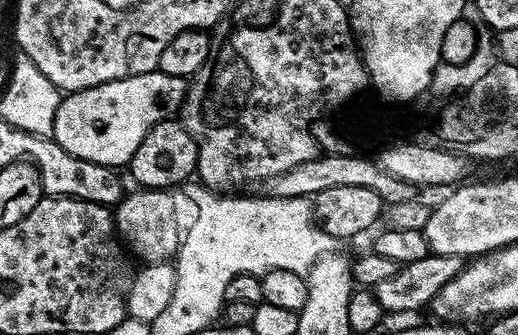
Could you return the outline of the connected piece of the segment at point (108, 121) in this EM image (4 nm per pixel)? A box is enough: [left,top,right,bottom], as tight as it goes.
[50,70,182,170]

